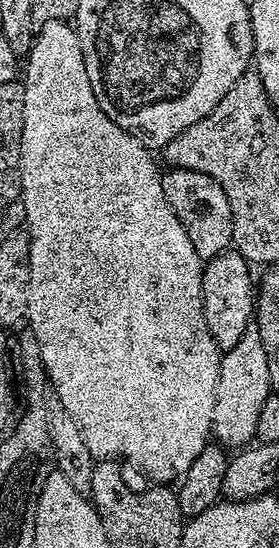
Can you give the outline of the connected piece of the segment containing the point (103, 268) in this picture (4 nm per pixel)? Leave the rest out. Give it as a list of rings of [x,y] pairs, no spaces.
[[[70,21],[65,22],[45,22],[38,29],[35,41],[31,43],[31,50],[25,56],[27,62],[27,79],[22,79],[21,85],[25,92],[25,116],[23,117],[23,131],[21,132],[21,188],[23,189],[23,217],[25,219],[25,229],[31,238],[29,244],[29,268],[30,275],[27,278],[27,316],[26,325],[37,340],[37,348],[41,348],[41,360],[47,369],[47,381],[50,389],[59,397],[58,405],[65,412],[69,412],[69,416],[73,416],[73,420],[77,420],[77,424],[82,428],[85,436],[85,448],[89,448],[89,452],[97,460],[124,460],[128,458],[131,462],[136,462],[145,473],[152,479],[155,484],[171,484],[182,479],[184,474],[189,472],[189,464],[193,464],[193,460],[197,460],[197,456],[201,456],[201,448],[205,448],[213,438],[211,425],[213,424],[213,404],[217,400],[217,384],[219,383],[219,363],[221,361],[221,351],[218,344],[213,340],[213,336],[209,336],[209,328],[205,324],[205,316],[203,315],[203,268],[204,259],[197,256],[197,252],[193,252],[193,244],[189,240],[189,236],[185,236],[185,228],[181,224],[181,220],[177,220],[177,216],[173,212],[173,208],[165,200],[165,192],[161,188],[161,166],[151,159],[152,151],[137,141],[133,136],[129,136],[129,132],[125,132],[113,120],[109,120],[109,116],[105,116],[105,112],[101,108],[101,104],[97,104],[97,96],[93,96],[93,84],[89,84],[89,72],[85,72],[85,56],[81,52],[81,40],[79,34],[75,30],[74,25]]]

